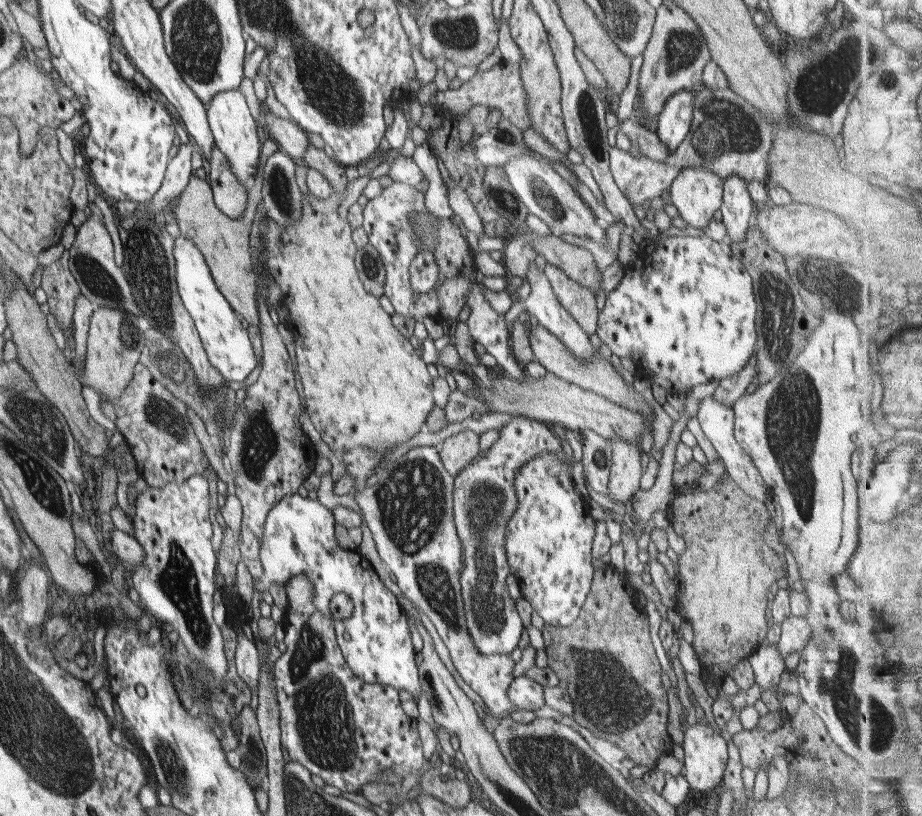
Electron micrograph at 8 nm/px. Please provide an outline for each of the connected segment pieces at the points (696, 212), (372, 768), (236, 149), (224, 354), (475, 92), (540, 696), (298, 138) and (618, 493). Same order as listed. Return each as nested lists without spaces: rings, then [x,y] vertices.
[[[684,167],[665,195],[694,228],[706,228],[723,201],[723,178],[704,167]]]
[[[294,576],[288,584],[285,584],[286,594],[288,598],[289,610],[284,615],[284,630],[285,630],[285,645],[286,652],[274,663],[273,670],[275,672],[275,683],[277,686],[278,708],[280,708],[280,726],[281,726],[281,743],[286,752],[286,757],[294,759],[302,766],[305,766],[311,774],[314,776],[320,776],[323,778],[326,784],[330,786],[336,786],[342,792],[357,792],[364,784],[370,784],[370,782],[378,782],[382,780],[384,776],[394,776],[394,778],[405,779],[410,774],[423,774],[424,777],[430,770],[439,770],[445,778],[456,779],[460,777],[459,771],[454,768],[450,768],[446,762],[442,762],[442,766],[434,767],[434,765],[424,757],[422,753],[422,741],[420,741],[420,735],[418,734],[418,727],[414,723],[415,720],[410,718],[404,713],[401,706],[401,700],[398,697],[398,690],[391,688],[391,686],[383,685],[380,683],[370,684],[364,682],[358,675],[352,672],[352,669],[347,665],[346,659],[342,654],[340,645],[337,643],[335,623],[334,619],[326,618],[326,615],[322,611],[317,611],[314,606],[314,585],[304,578],[304,576]]]
[[[239,90],[220,92],[212,98],[206,108],[216,148],[226,155],[236,176],[248,189],[254,180],[253,174],[257,172],[256,166],[258,166],[262,144],[258,138],[257,122],[250,113],[245,97]]]
[[[176,229],[172,234],[175,243],[175,277],[179,293],[186,310],[189,310],[195,322],[206,354],[212,366],[220,371],[226,382],[242,382],[252,374],[252,370],[258,368],[257,356],[248,331],[242,327],[238,313],[218,290],[210,269],[196,245]]]
[[[495,65],[492,68],[477,73],[467,82],[462,82],[457,90],[446,90],[446,92],[437,91],[435,100],[437,106],[442,106],[454,113],[464,114],[471,107],[482,105],[486,106],[489,111],[496,109],[501,111],[502,124],[503,120],[508,119],[514,126],[524,131],[531,128],[531,116],[529,115],[528,106],[526,106],[526,90],[521,72],[518,65]]]
[[[526,675],[513,679],[508,689],[508,698],[518,709],[535,711],[545,706],[543,686]]]
[[[267,106],[262,110],[268,110],[265,117],[266,127],[270,138],[279,145],[290,157],[298,163],[299,158],[305,160],[305,154],[309,147],[308,135],[295,122],[286,121],[270,112]]]
[[[612,438],[612,463],[608,476],[608,498],[615,504],[624,504],[639,490],[646,459],[639,446]]]

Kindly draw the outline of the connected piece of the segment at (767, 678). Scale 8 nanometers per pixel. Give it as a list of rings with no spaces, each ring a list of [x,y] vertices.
[[[761,643],[748,657],[753,668],[755,682],[761,690],[777,690],[780,674],[784,672],[784,661],[776,645]]]

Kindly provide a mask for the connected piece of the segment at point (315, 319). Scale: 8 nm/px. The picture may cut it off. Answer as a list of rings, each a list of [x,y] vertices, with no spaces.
[[[369,174],[358,177],[347,184],[345,192],[333,192],[328,199],[320,199],[310,192],[303,196],[303,213],[295,224],[281,228],[267,218],[266,233],[261,233],[265,245],[262,253],[267,256],[266,270],[280,285],[284,294],[281,300],[290,310],[290,319],[285,324],[294,336],[307,412],[322,441],[337,456],[358,447],[382,453],[407,443],[425,426],[428,414],[436,405],[433,378],[422,361],[420,349],[398,331],[392,317],[382,309],[379,298],[364,288],[357,273],[357,248],[346,217],[348,208],[357,202],[370,179]]]

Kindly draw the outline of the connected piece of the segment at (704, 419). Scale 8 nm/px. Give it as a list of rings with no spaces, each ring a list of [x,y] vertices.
[[[712,395],[705,397],[698,405],[697,418],[700,422],[700,428],[704,431],[708,440],[714,445],[714,449],[720,455],[720,459],[724,461],[726,472],[731,480],[742,489],[745,494],[753,501],[760,500],[765,502],[768,496],[768,488],[760,476],[760,472],[756,470],[752,458],[746,454],[746,451],[740,448],[740,444],[734,438],[735,414],[733,407],[719,403]]]

